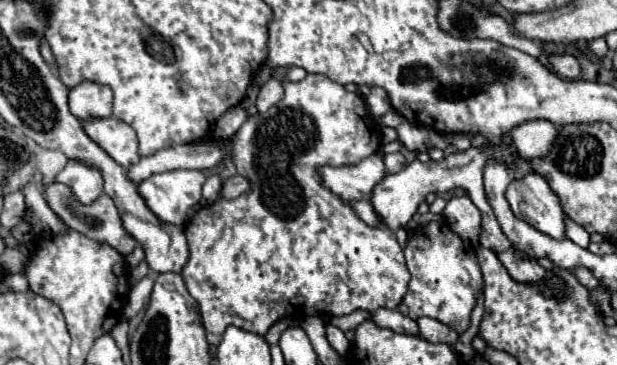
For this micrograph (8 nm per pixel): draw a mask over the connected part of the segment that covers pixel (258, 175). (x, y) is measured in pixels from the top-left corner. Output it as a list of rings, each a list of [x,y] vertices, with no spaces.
[[[307,74],[305,80],[301,82],[289,82],[289,80],[283,80],[283,88],[285,88],[285,96],[279,104],[275,104],[273,108],[269,108],[265,114],[253,114],[249,116],[243,126],[233,134],[233,138],[225,140],[225,142],[211,142],[211,140],[201,140],[201,142],[193,142],[193,144],[177,144],[177,146],[169,146],[169,148],[163,148],[155,154],[149,154],[149,156],[141,156],[141,160],[137,164],[133,164],[129,170],[127,170],[127,178],[135,184],[139,184],[141,180],[147,180],[151,174],[157,174],[157,172],[167,172],[167,170],[179,170],[179,168],[193,168],[193,162],[211,162],[211,166],[219,164],[223,158],[225,158],[225,150],[231,150],[231,156],[233,156],[233,162],[237,166],[237,174],[247,178],[249,180],[249,190],[245,194],[241,194],[239,198],[233,198],[233,200],[217,200],[215,204],[211,206],[203,206],[191,220],[189,224],[185,226],[185,236],[187,236],[187,242],[189,242],[189,262],[185,264],[181,276],[185,280],[185,286],[189,290],[189,294],[197,300],[199,304],[199,310],[201,310],[201,320],[203,320],[203,326],[207,330],[207,340],[211,344],[219,344],[221,342],[221,336],[225,332],[227,326],[237,326],[241,330],[249,330],[249,332],[255,332],[259,336],[265,336],[265,332],[269,330],[271,324],[275,324],[277,320],[281,318],[303,318],[303,316],[347,316],[351,314],[353,310],[379,310],[379,308],[389,308],[389,310],[397,310],[407,294],[407,288],[409,288],[409,270],[405,266],[405,258],[403,258],[403,250],[397,242],[397,236],[393,230],[387,230],[387,228],[371,228],[367,226],[359,216],[357,212],[347,204],[343,202],[337,194],[329,192],[329,188],[323,186],[323,180],[321,180],[321,174],[319,174],[319,168],[321,166],[333,166],[333,168],[339,168],[339,166],[353,166],[353,164],[359,164],[361,160],[369,158],[373,152],[377,152],[381,148],[381,128],[379,124],[375,122],[375,118],[371,116],[365,100],[357,94],[351,94],[347,92],[341,84],[329,80],[327,76],[323,74]]]

